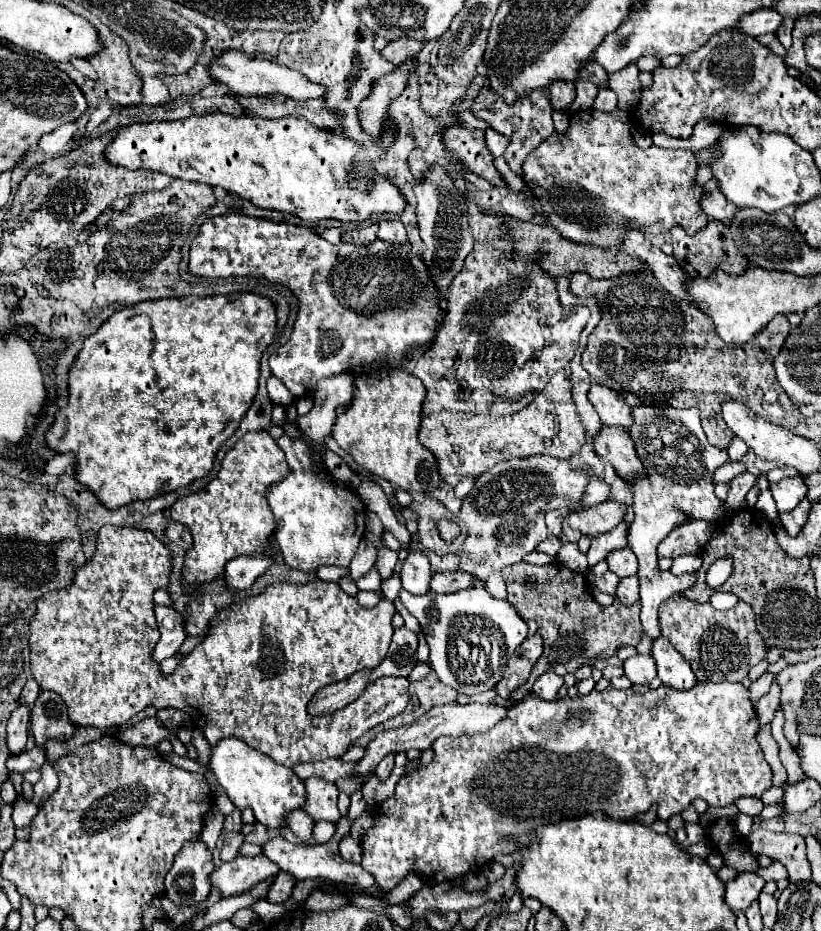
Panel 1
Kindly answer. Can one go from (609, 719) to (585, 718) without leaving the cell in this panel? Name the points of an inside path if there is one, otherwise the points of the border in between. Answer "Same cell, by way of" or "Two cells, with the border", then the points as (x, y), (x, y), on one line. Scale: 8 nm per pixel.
Same cell, by way of (597, 717)

